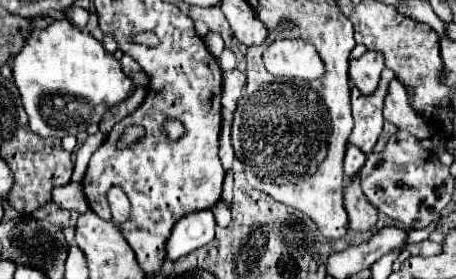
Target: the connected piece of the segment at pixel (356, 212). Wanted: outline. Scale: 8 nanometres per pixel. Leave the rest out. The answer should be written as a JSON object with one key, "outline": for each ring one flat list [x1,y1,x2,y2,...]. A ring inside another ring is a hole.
{"outline":[[359,174,355,178,351,178,343,190,343,198,345,198,347,216,349,216,349,228,367,232,367,230,375,228,377,210,375,210,375,206,371,206,371,202,367,202,365,194,361,192,359,182]]}

